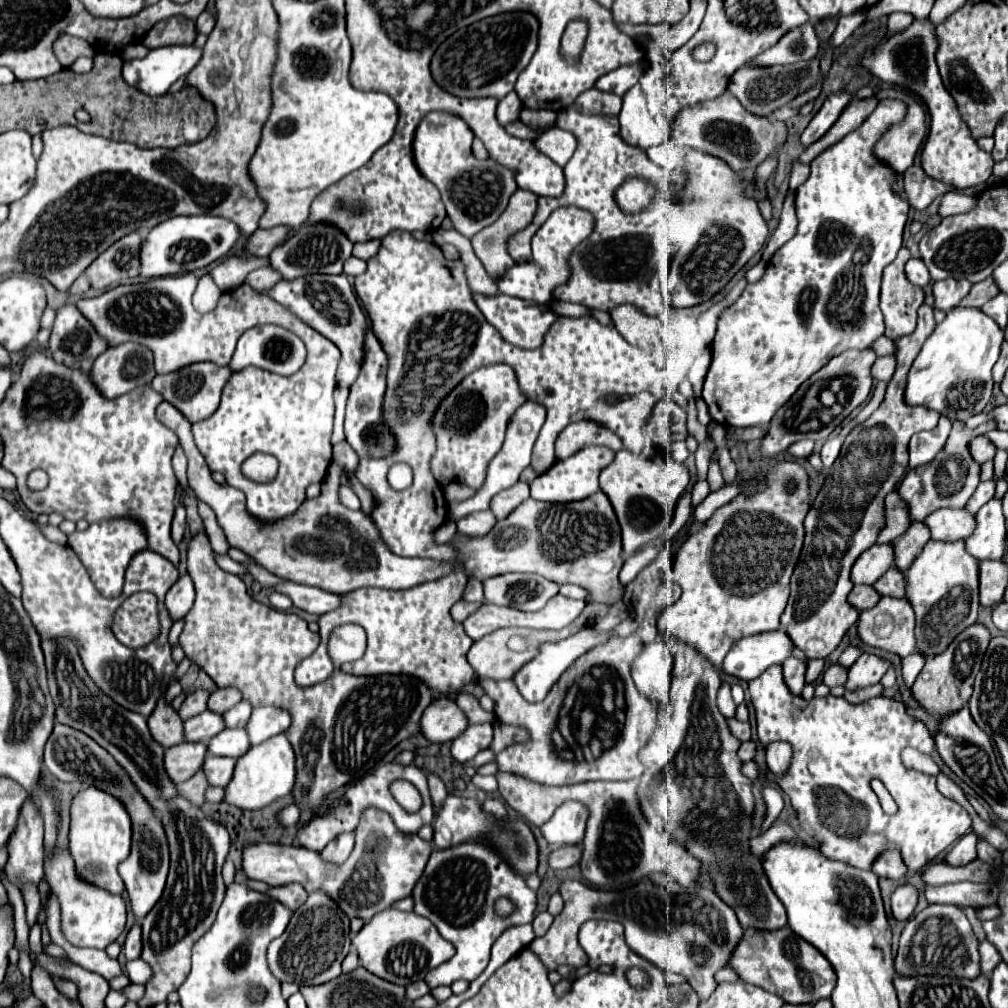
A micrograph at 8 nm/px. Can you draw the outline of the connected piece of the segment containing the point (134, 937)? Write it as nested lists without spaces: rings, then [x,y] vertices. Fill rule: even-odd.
[[[133,925],[131,931],[127,933],[127,941],[125,941],[125,955],[127,959],[137,959],[141,955],[141,925]]]

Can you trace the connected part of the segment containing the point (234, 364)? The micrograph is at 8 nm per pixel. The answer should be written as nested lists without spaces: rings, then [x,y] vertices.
[[[263,325],[263,327],[253,327],[239,337],[235,353],[229,361],[229,369],[231,371],[241,371],[247,365],[255,365],[255,367],[279,373],[279,375],[291,375],[293,371],[301,369],[301,365],[305,363],[305,355],[307,355],[305,345],[295,333],[291,333],[283,327]]]

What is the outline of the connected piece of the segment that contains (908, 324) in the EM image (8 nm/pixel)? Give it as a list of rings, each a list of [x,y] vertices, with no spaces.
[[[901,247],[893,263],[883,271],[881,285],[881,311],[885,315],[885,335],[889,339],[899,339],[913,333],[917,325],[917,307],[923,303],[925,291],[913,285],[905,277],[905,263],[911,259],[911,251]]]

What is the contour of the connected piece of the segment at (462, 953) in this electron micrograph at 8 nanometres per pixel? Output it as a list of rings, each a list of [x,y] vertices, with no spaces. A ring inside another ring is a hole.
[[[465,843],[433,851],[423,877],[413,889],[413,899],[417,915],[427,917],[457,949],[455,957],[427,973],[425,981],[431,989],[437,985],[451,985],[457,979],[477,979],[485,971],[491,945],[503,929],[531,923],[535,917],[535,893],[525,885],[525,879],[513,873],[513,869],[509,869],[509,865],[505,865],[505,861],[501,861],[501,857],[497,857],[497,853],[485,843]],[[501,897],[515,905],[515,911],[509,917],[499,917],[495,913],[495,901]]]

